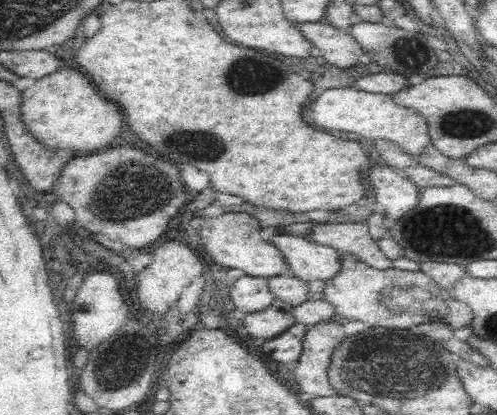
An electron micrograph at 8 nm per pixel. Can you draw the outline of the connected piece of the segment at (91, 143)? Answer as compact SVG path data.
M64 65L36 78L22 92L22 112L26 126L49 147L63 147L70 153L83 154L103 150L113 144L113 138L123 128L123 108L107 98L99 86L73 66Z

